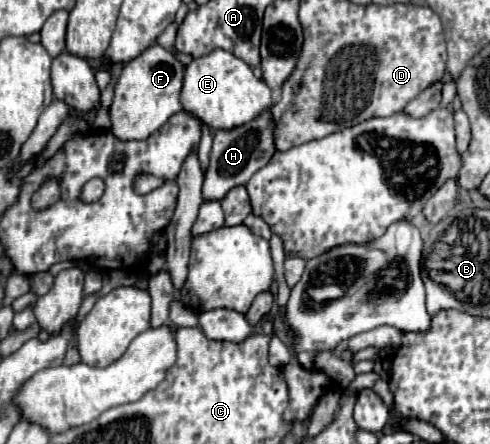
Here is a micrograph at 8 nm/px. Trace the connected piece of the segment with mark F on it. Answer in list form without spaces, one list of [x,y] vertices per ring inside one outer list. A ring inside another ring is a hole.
[[[153,44],[143,54],[125,64],[119,82],[115,84],[115,96],[109,106],[111,134],[119,140],[147,140],[167,118],[181,110],[179,92],[183,84],[183,64],[165,48]]]

